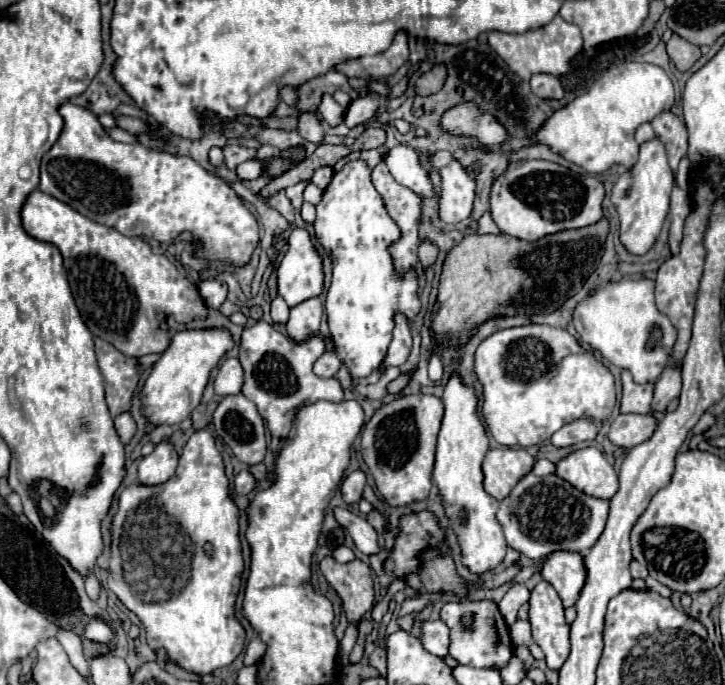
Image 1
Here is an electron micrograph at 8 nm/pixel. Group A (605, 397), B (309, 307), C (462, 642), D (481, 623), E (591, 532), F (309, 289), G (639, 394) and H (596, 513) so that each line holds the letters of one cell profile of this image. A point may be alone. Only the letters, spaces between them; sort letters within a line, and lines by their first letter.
A
B
C D
E H
F
G

